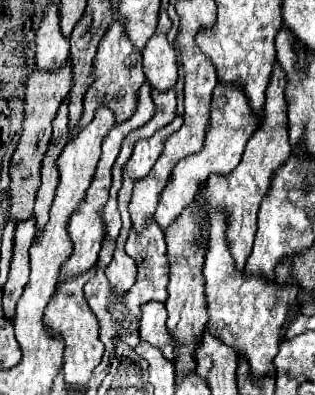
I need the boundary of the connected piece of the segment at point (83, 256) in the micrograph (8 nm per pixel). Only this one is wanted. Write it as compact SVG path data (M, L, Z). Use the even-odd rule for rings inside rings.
M143 83L139 95L137 95L137 109L133 113L133 117L117 127L113 127L109 131L109 135L105 137L103 141L103 155L99 159L99 165L97 165L97 171L93 175L93 181L91 181L91 187L87 189L87 195L81 203L81 209L73 213L71 221L69 221L69 237L75 245L73 249L73 255L71 259L67 259L67 263L61 267L61 279L63 277L71 277L71 275L79 275L83 271L89 271L93 265L95 265L95 259L97 259L97 253L99 253L99 247L103 243L103 235L107 233L107 227L103 223L103 217L101 217L101 211L103 211L103 203L107 203L107 195L109 195L109 187L111 187L111 167L119 155L119 147L123 143L123 139L127 137L127 131L135 131L135 127L141 127L143 123L147 123L147 119L151 119L151 115L155 115L155 103L151 103L151 83Z

